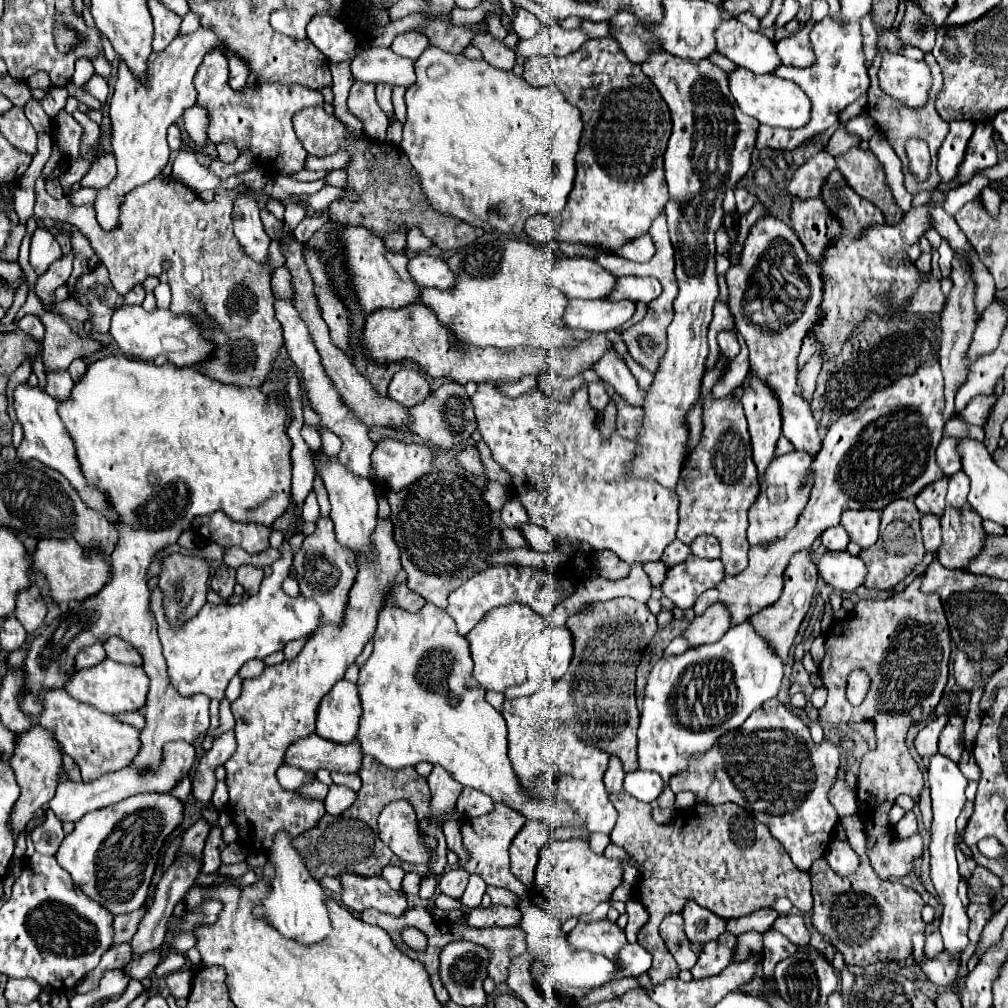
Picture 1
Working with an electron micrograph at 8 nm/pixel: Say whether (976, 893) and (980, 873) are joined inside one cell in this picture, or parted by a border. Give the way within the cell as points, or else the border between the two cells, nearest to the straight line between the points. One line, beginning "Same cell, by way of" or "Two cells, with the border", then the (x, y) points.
Same cell, by way of (977, 882)

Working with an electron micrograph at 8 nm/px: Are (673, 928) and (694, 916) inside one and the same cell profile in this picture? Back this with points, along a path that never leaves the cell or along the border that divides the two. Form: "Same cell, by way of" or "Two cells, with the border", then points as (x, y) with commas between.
Two cells, with the border (680, 913), (684, 919), (683, 927), (685, 933), (687, 934), (689, 941), (692, 943), (692, 946), (697, 950)

